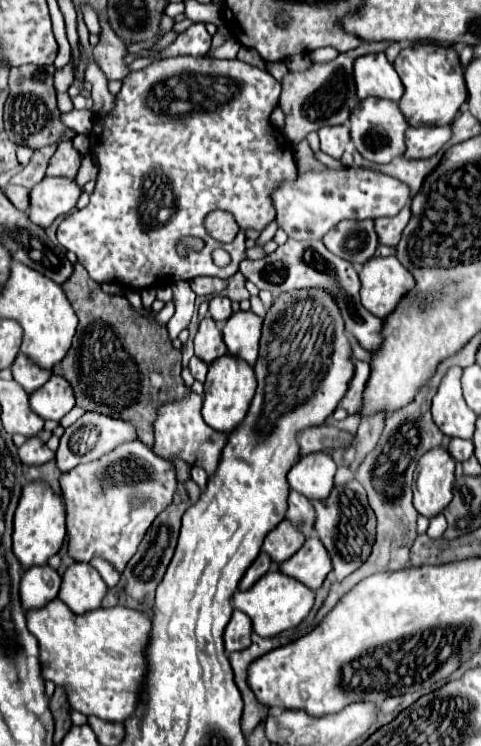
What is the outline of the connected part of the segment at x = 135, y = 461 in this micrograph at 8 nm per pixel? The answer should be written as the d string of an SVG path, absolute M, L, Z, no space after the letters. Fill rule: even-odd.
M139 440L119 444L99 460L79 464L59 478L67 504L67 552L75 562L103 558L119 572L135 554L147 528L175 494L177 478L171 462L161 460Z

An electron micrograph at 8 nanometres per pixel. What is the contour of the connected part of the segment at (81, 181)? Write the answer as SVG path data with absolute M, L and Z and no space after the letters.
M85 154L83 160L81 160L81 168L79 168L79 174L77 174L77 184L83 188L89 180L95 180L97 176L97 162L91 154Z

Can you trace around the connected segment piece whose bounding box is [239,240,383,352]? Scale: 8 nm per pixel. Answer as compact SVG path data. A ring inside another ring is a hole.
M287 240L283 246L279 246L273 254L261 258L261 260L243 260L239 264L239 270L247 280L251 280L259 290L269 290L273 296L279 296L281 292L293 292L301 288L321 288L329 292L339 310L345 318L347 332L369 352L375 352L379 348L379 328L383 326L383 320L373 316L359 300L359 276L353 264L347 264L347 260L339 260L339 256L331 254L323 242L309 240ZM309 254L309 258L307 258Z

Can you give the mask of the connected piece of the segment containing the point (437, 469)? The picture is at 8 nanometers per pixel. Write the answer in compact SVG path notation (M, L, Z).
M437 446L423 454L417 464L417 482L413 506L419 514L433 518L451 502L455 478L455 460L453 456Z

